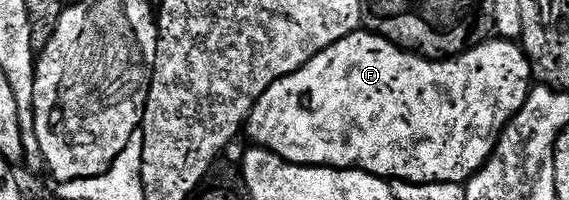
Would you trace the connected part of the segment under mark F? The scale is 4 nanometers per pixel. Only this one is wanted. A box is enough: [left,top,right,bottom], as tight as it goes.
[245,29,533,184]

